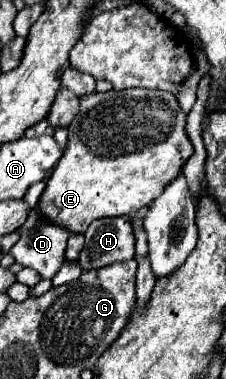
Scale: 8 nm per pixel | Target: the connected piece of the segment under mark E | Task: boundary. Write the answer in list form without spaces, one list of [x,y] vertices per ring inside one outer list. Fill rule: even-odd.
[[[126,89],[88,95],[88,99],[80,99],[80,113],[72,125],[68,125],[66,151],[48,179],[38,207],[44,217],[56,225],[64,225],[72,233],[84,233],[88,225],[100,217],[130,217],[162,195],[164,187],[182,173],[192,153],[194,147],[186,133],[186,113],[180,109],[176,95],[160,89]]]

